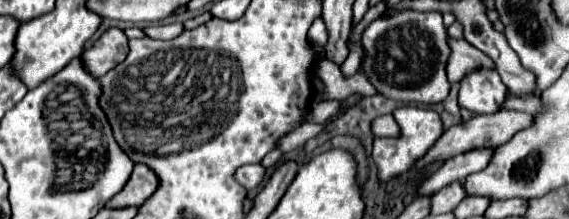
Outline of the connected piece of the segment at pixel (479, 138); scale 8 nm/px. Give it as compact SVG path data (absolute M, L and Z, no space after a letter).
M497 111L497 113L491 113L491 115L475 115L471 121L467 123L459 123L451 129L447 129L441 139L431 147L431 151L415 165L415 167L423 167L431 161L445 161L445 159L451 159L463 151L471 151L471 149L477 149L477 147L483 147L483 149L495 149L503 143L507 143L515 133L519 133L519 129L527 129L527 125L533 121L533 115L529 113L523 113L523 111Z

